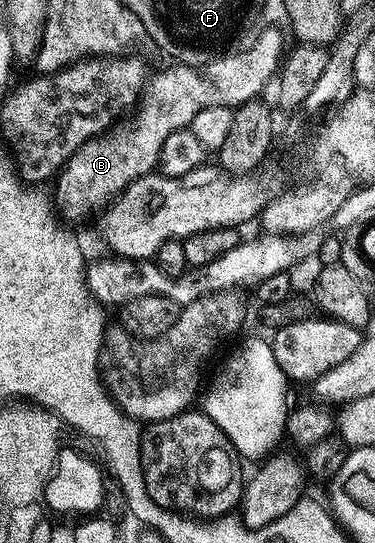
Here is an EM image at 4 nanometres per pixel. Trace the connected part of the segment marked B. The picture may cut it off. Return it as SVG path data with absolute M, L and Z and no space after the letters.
M266 27L241 49L219 54L203 62L199 71L178 67L175 71L151 74L149 86L141 96L142 107L133 108L135 111L130 119L130 127L123 131L111 129L101 137L89 139L66 160L60 171L62 176L58 179L58 199L56 195L61 214L82 215L86 207L100 204L109 191L117 192L133 179L151 174L158 165L160 145L164 145L170 134L189 127L192 117L196 117L200 109L208 109L211 105L224 105L233 109L249 99L261 96L266 82L275 78L283 53L281 33L274 27Z

